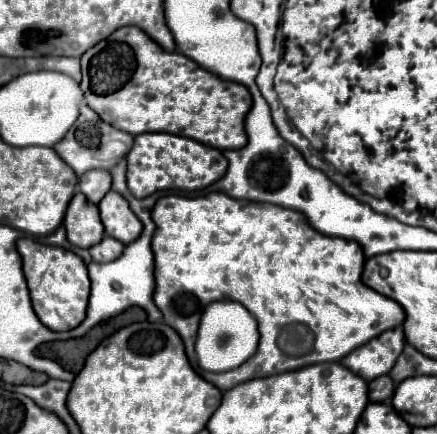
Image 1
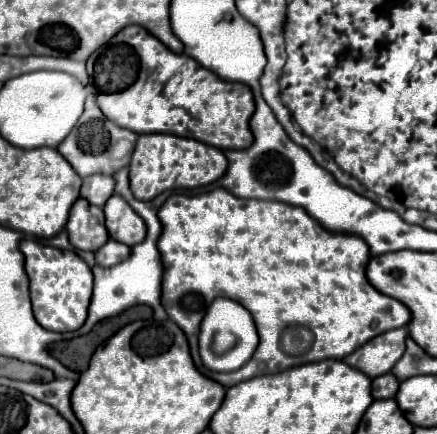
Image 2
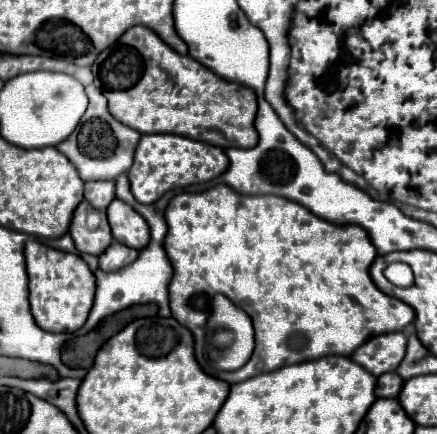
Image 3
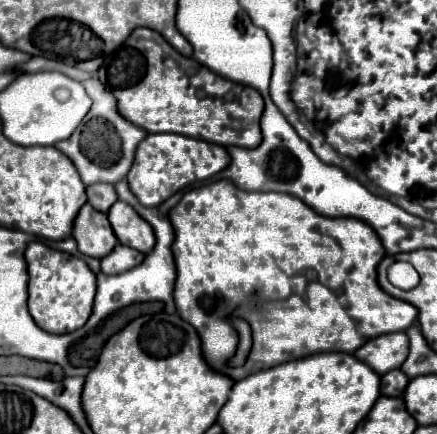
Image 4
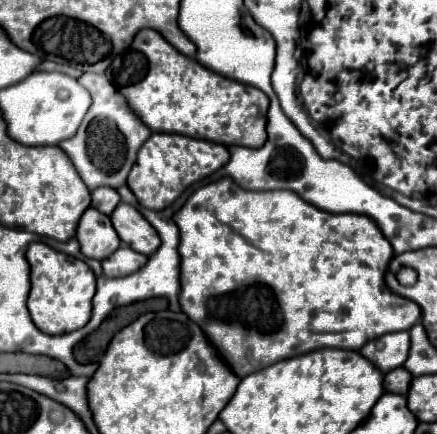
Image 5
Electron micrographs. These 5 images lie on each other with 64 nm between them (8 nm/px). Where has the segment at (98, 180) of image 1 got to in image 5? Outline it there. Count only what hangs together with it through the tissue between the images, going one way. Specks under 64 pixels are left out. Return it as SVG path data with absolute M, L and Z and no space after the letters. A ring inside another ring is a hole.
M96 188L90 192L90 196L92 196L92 208L104 214L112 214L112 210L120 204L120 196L114 188Z

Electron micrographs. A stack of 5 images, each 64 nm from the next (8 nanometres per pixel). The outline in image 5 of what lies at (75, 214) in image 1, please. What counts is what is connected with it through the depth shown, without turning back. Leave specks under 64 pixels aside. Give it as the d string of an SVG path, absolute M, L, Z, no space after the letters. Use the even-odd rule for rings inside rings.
M88 208L76 228L76 240L84 256L94 260L104 260L120 248L120 238L108 216Z

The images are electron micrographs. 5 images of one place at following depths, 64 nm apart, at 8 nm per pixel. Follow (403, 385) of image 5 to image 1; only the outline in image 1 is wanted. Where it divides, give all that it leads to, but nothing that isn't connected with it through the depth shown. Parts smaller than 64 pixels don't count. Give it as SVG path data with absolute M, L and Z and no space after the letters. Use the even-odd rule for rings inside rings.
M378 376L368 382L368 400L370 402L388 402L394 392L394 382L390 376Z

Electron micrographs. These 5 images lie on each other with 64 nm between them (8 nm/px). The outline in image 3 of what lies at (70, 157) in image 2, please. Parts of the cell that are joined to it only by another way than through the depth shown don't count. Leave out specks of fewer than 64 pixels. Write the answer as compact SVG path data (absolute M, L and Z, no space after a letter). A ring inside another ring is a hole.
M86 86L86 94L90 100L88 110L80 118L80 124L76 126L72 136L68 136L68 140L60 142L56 148L64 156L68 156L68 160L76 166L76 170L84 182L114 180L122 172L128 172L128 168L132 166L134 150L140 140L140 132L136 132L136 130L120 124L116 118L112 118L112 114L108 112L108 104L100 90L96 90L94 86Z

